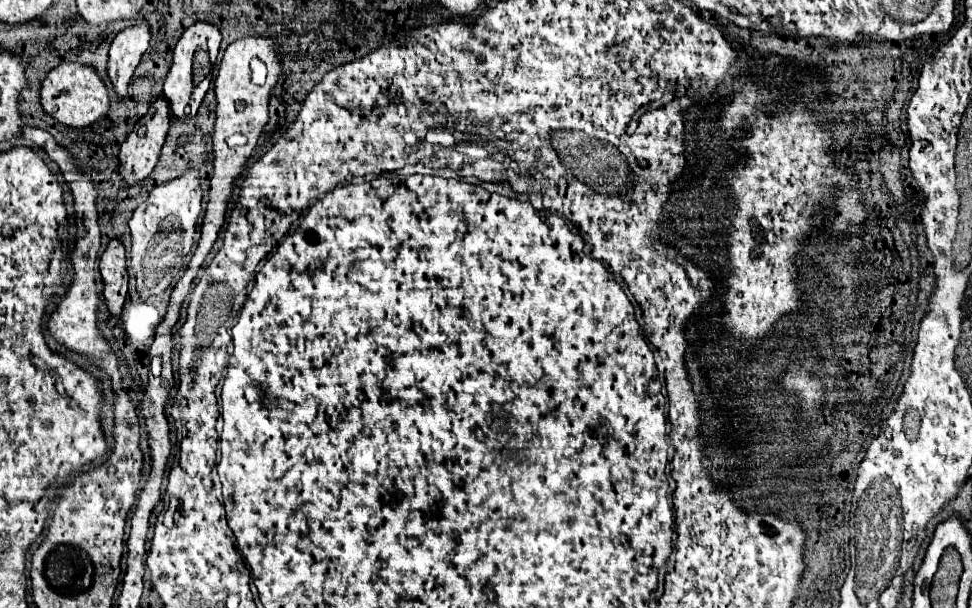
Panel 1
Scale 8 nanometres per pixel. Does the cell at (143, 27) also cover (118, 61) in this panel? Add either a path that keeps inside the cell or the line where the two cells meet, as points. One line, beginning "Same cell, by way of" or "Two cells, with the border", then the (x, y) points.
Same cell, by way of (117, 58)

